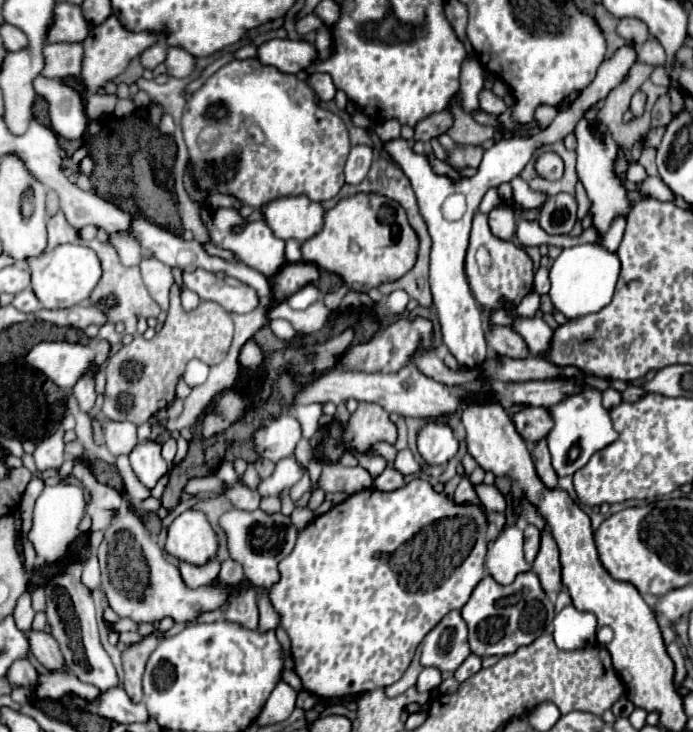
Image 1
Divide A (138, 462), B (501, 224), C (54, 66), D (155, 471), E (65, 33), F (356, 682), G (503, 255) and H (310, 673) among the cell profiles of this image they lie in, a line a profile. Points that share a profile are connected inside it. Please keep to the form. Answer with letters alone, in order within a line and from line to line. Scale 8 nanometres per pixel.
A D
B
C
E
F H
G

